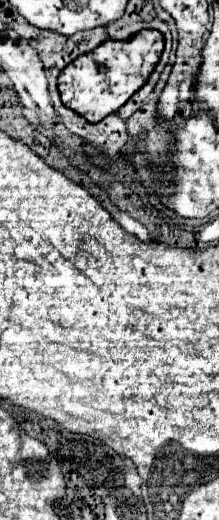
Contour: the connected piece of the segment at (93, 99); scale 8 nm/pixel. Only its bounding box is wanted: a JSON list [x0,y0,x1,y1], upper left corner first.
[58,29,164,123]

